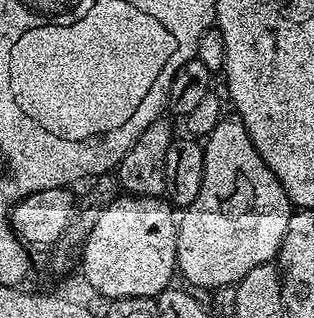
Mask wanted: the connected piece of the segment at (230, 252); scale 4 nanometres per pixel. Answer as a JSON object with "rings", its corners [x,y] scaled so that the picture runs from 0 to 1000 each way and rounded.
{"rings":[[[758,368],[701,377],[643,462],[653,541],[640,604],[627,604],[627,629],[592,648],[567,689],[557,821],[567,858],[586,862],[611,903],[650,899],[659,918],[682,918],[697,903],[745,903],[780,855],[818,843],[818,830],[863,824],[885,802],[933,651],[882,553],[869,553],[818,465],[806,465],[806,440],[793,440],[793,415]]]}

